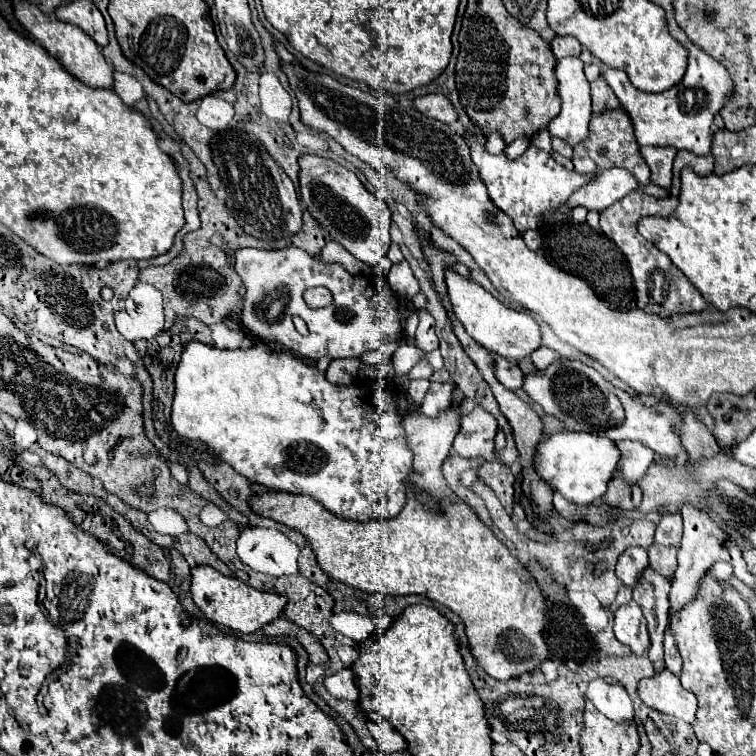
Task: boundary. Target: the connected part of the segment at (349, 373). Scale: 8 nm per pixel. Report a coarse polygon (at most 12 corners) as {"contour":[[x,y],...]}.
{"contour":[[359,358],[333,360],[327,368],[327,380],[349,384],[357,378]]}

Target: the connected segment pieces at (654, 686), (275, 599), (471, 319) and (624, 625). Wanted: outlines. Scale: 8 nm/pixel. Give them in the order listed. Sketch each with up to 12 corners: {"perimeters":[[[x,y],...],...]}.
{"perimeters":[[[669,670],[639,682],[641,700],[685,722],[698,703]],[[211,566],[191,570],[205,618],[251,634],[279,618],[283,594]],[[447,270],[465,332],[517,362],[543,346],[529,312],[507,308],[477,282]],[[615,614],[615,636],[633,654],[649,648],[647,624]]]}

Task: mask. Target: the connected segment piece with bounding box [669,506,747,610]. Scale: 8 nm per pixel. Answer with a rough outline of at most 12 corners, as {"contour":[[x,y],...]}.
{"contour":[[683,506],[671,610],[689,602],[715,562],[747,566],[721,522]]}

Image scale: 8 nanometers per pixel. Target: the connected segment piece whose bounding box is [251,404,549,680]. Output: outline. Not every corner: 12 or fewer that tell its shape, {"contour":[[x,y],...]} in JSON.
{"contour":[[461,412],[401,424],[415,450],[395,518],[253,496],[331,578],[423,594],[511,680],[549,658],[545,598],[441,474]]}

